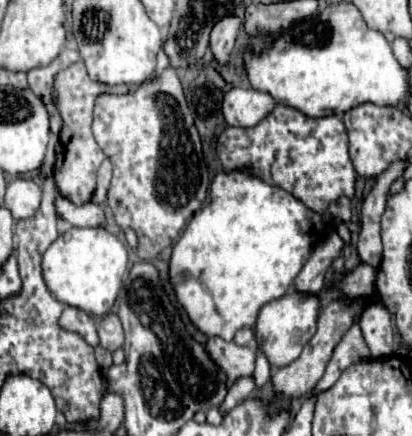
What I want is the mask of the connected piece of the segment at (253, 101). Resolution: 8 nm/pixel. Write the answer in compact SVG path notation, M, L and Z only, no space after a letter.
M231 88L223 96L221 112L229 126L255 126L263 116L267 116L277 102L259 90L253 88Z

